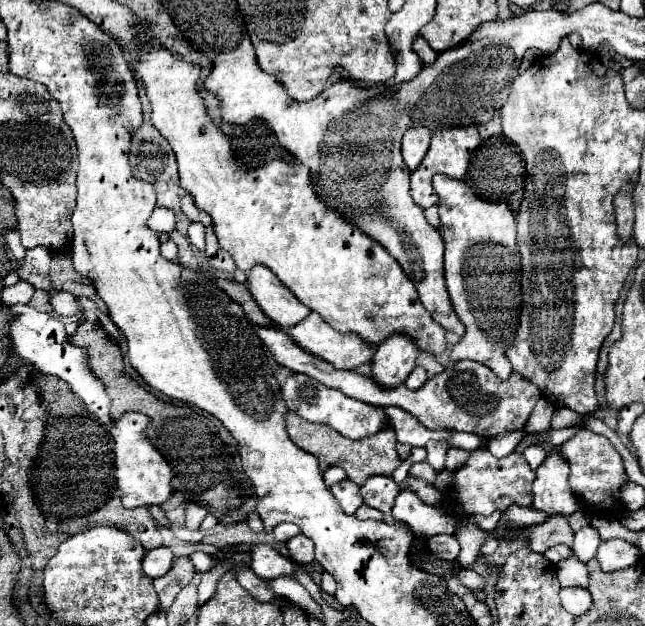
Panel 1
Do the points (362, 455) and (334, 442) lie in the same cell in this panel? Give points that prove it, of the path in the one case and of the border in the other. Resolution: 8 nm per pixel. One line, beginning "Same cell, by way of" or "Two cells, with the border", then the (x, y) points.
Same cell, by way of (363, 456), (361, 461)

